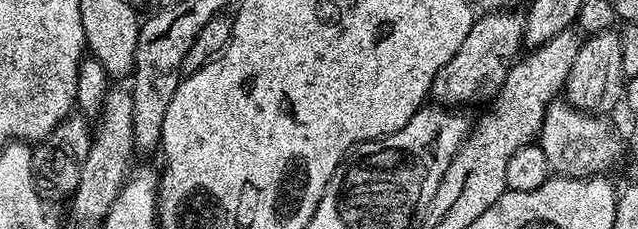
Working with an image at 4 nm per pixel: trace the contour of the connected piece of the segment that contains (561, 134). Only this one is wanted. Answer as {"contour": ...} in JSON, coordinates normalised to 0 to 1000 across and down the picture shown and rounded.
{"contour":[[[884,432],[859,463],[843,633],[851,651],[861,742],[882,777],[928,777],[951,751],[975,677],[975,607],[948,507],[901,476]]]}

